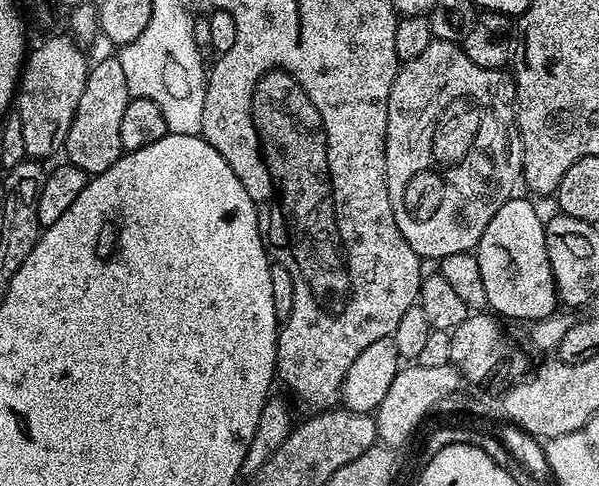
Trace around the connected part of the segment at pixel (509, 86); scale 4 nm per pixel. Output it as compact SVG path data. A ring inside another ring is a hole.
M433 40L428 43L416 59L405 62L399 68L396 79L390 85L388 95L388 127L386 128L386 178L388 179L388 199L392 199L392 211L396 215L396 227L408 239L408 247L423 259L440 259L444 255L456 255L457 253L469 253L477 250L480 243L480 235L484 235L484 227L492 223L492 215L500 211L505 201L515 196L517 185L522 181L522 137L518 133L516 120L516 90L513 76L506 69L489 69L488 67L476 67L472 59L462 50L461 44L453 41ZM418 153L424 153L426 165L418 169Z

